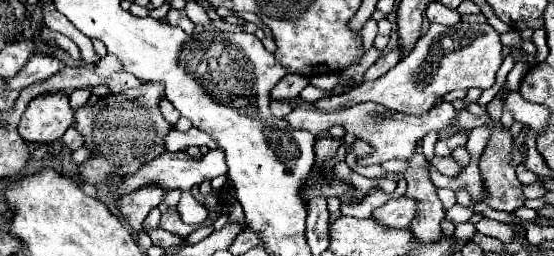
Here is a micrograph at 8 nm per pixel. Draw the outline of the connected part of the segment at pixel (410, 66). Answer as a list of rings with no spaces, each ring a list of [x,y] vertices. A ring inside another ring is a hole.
[[[459,22],[455,26],[431,24],[429,30],[417,40],[413,52],[399,60],[395,68],[391,68],[385,76],[359,84],[349,92],[325,96],[315,104],[315,108],[333,112],[341,108],[349,108],[359,102],[379,102],[391,110],[403,114],[425,114],[433,108],[433,104],[443,98],[447,92],[457,88],[479,88],[487,90],[495,84],[495,74],[503,62],[503,46],[499,34],[489,24],[469,24]],[[449,48],[453,50],[453,58],[449,58]]]

